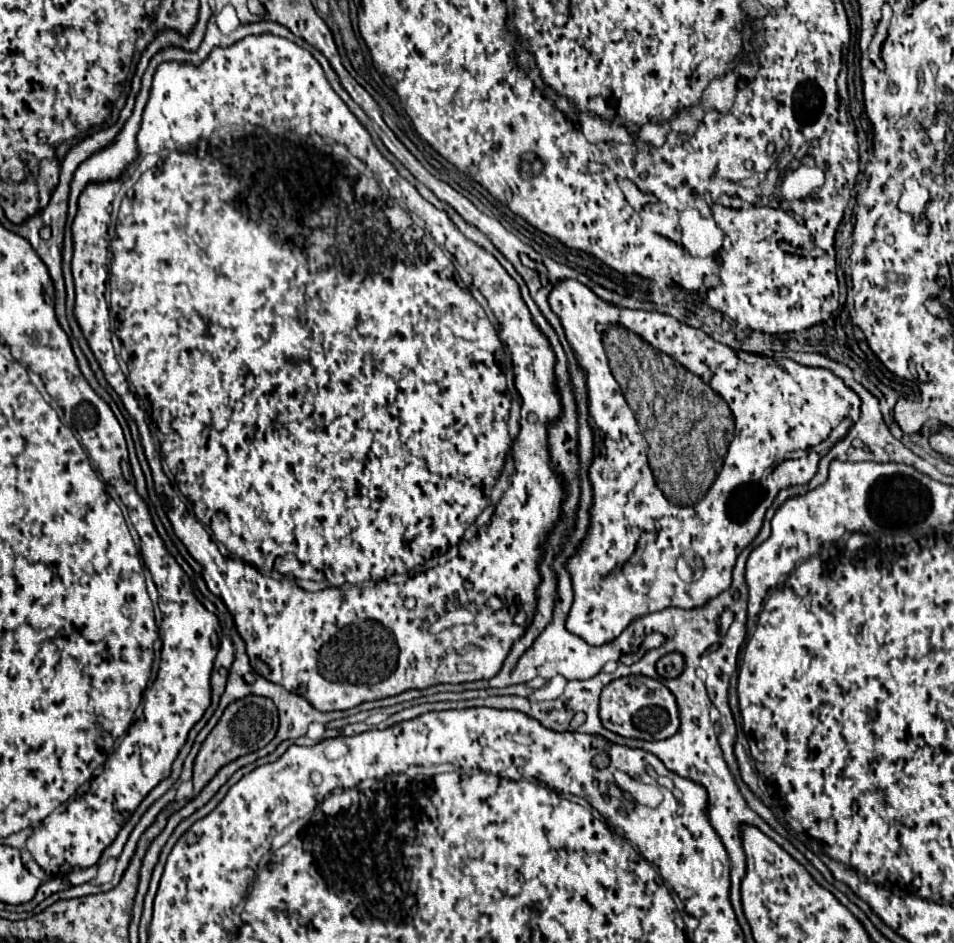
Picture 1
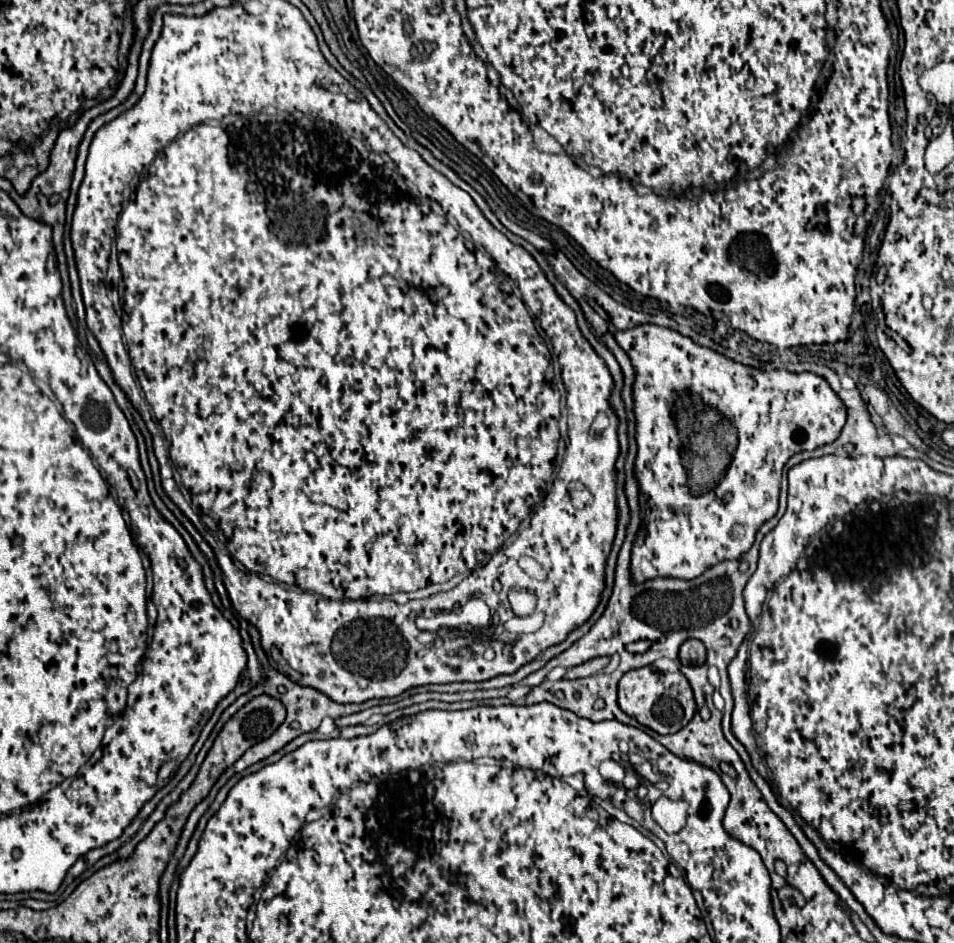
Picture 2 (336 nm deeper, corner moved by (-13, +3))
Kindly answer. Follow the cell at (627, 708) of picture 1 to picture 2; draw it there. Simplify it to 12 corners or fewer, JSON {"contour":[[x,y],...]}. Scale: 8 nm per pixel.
{"contour":[[655,666],[619,680],[619,708],[673,734],[697,712],[681,672]]}

